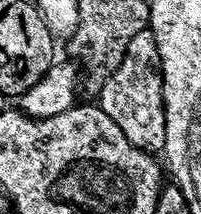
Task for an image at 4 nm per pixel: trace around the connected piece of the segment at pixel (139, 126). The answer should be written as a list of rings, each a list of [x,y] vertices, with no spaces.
[[[149,27],[140,31],[140,35],[135,35],[132,43],[128,43],[128,51],[124,55],[120,67],[116,67],[116,71],[111,73],[110,78],[104,83],[100,94],[100,108],[108,114],[112,123],[116,123],[116,127],[120,127],[120,131],[124,131],[128,143],[147,151],[165,150],[166,108],[162,98],[162,64],[156,47],[156,39]]]

